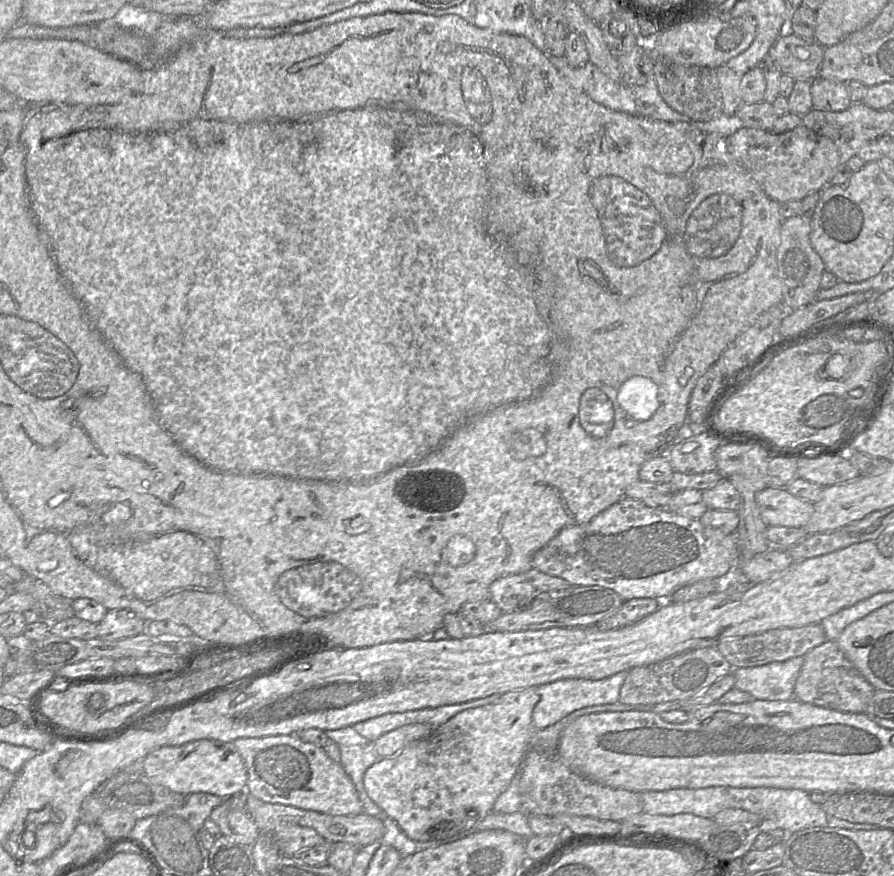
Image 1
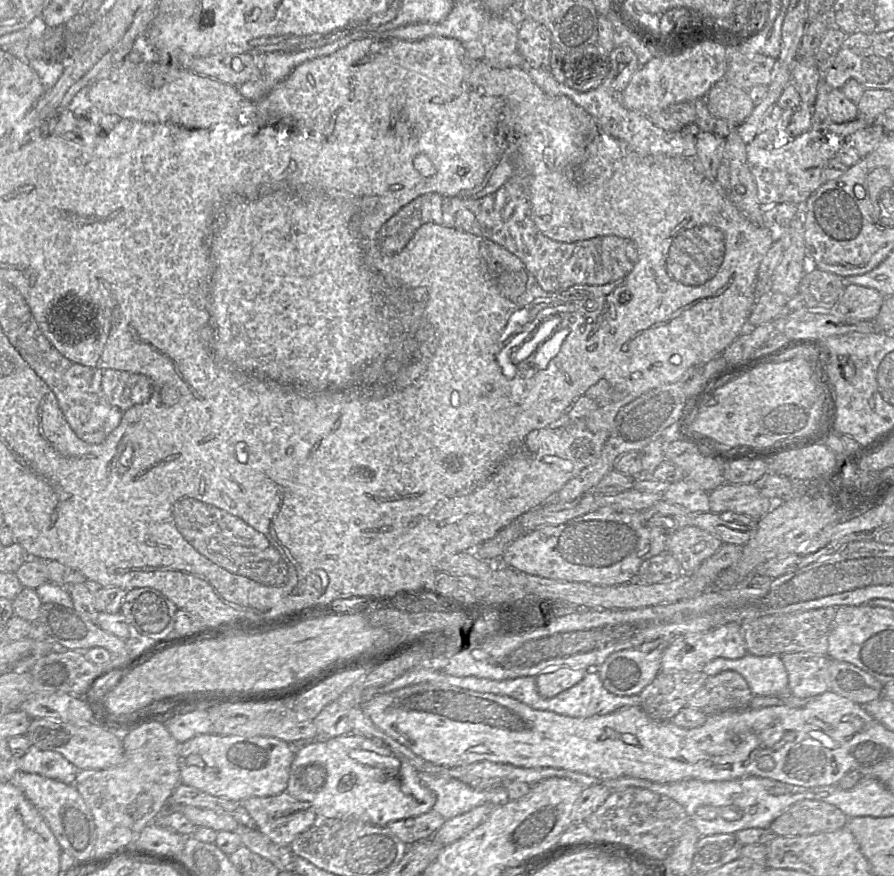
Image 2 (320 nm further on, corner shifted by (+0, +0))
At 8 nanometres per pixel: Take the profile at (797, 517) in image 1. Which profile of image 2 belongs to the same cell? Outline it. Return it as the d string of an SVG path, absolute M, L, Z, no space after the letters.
M724 483L709 492L709 504L714 513L734 512L759 520L775 502L763 496L754 484Z

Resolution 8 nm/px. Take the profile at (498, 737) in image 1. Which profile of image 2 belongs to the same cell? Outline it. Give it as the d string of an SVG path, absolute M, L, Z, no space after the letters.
M559 668L536 677L537 690L543 698L553 698L579 683L587 674L586 669Z

